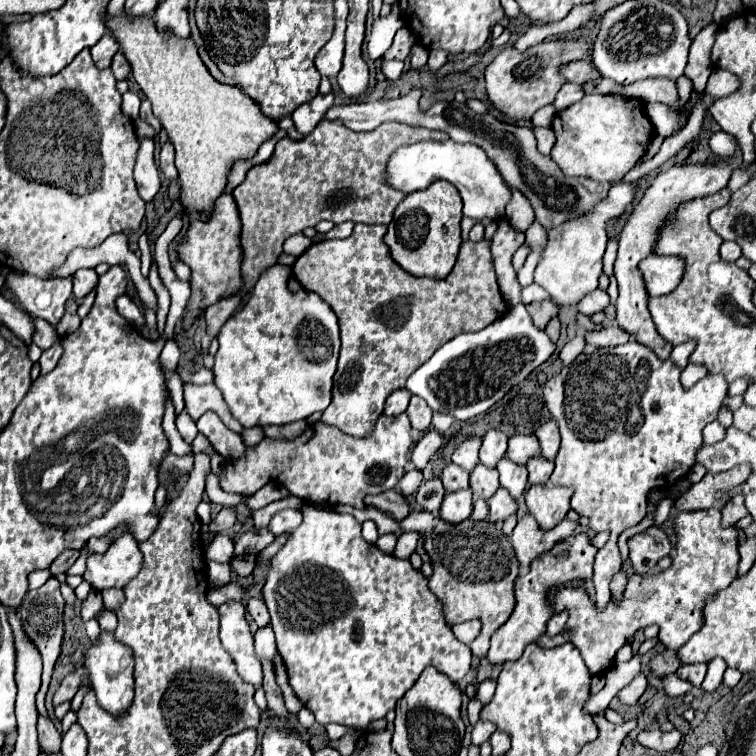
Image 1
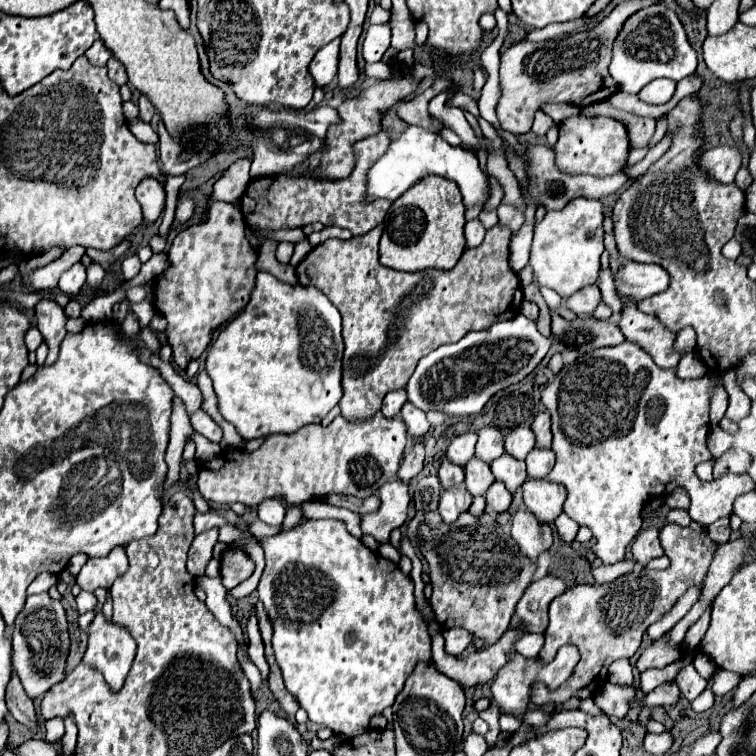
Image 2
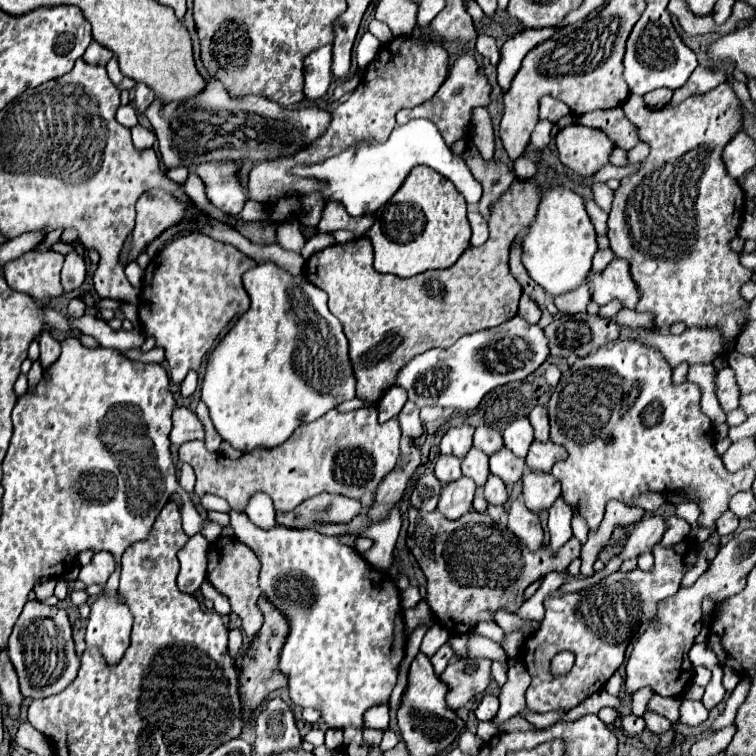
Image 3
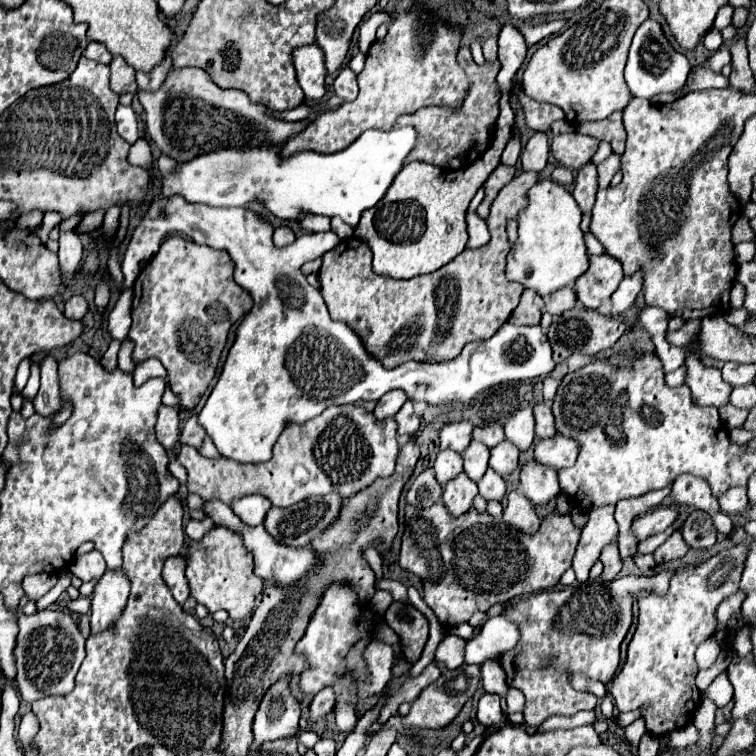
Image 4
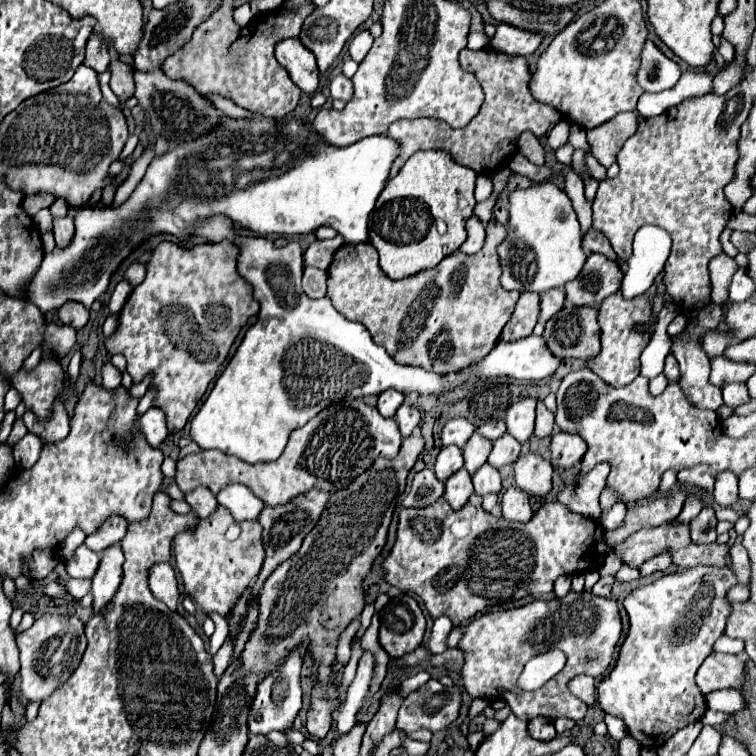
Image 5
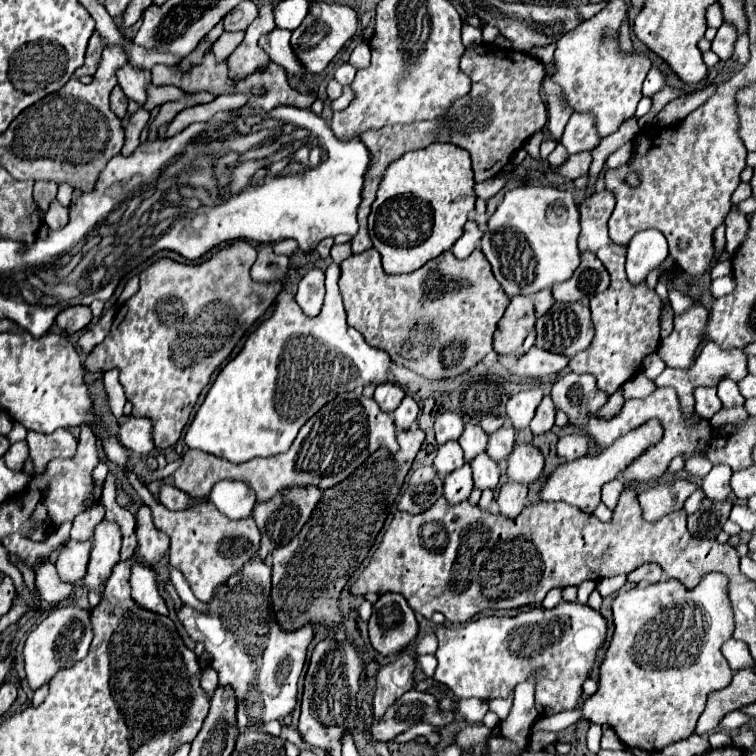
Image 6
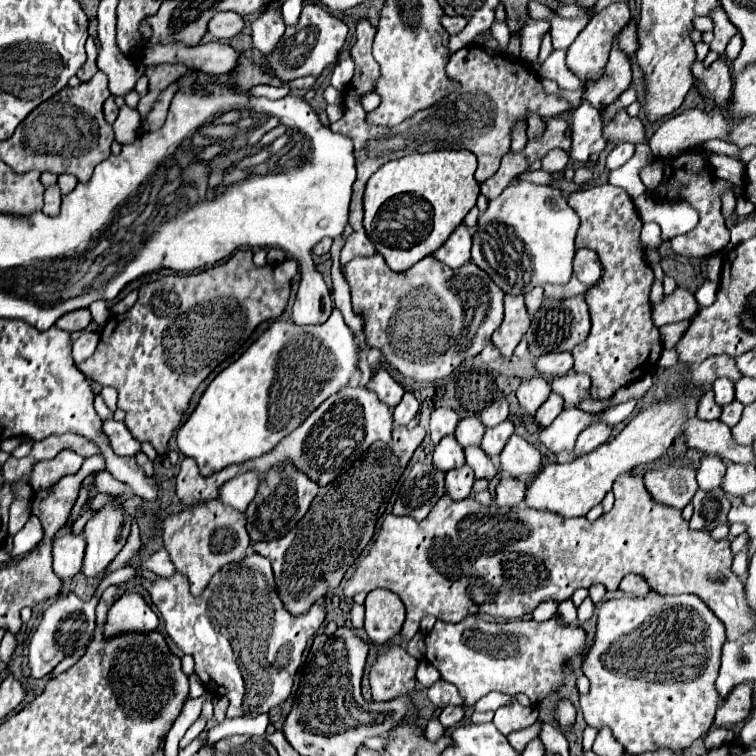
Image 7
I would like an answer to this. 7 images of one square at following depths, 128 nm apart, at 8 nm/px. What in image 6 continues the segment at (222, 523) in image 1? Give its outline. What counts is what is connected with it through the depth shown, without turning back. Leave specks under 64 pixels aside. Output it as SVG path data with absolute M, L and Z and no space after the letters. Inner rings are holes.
M136 564L136 568L132 568L130 584L132 584L132 598L140 606L144 606L152 612L168 614L168 604L158 588L158 574L154 568Z

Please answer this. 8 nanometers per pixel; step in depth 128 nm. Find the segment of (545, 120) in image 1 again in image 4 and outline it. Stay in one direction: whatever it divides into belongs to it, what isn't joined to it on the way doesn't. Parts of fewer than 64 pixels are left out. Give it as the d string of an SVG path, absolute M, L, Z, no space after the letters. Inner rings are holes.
M534 132L534 136L528 140L528 144L524 146L522 156L520 156L522 168L542 172L546 166L546 160L548 160L548 152L550 152L550 146L548 146L546 132Z

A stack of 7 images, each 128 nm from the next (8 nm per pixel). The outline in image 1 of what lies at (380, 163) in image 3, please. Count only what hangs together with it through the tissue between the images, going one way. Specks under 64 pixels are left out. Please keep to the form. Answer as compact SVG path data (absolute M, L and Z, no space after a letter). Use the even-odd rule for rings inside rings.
M422 140L412 146L402 146L388 162L388 182L406 194L424 190L436 180L448 180L460 190L464 200L464 216L474 218L476 222L482 222L484 218L500 220L504 216L506 204L512 198L510 186L500 176L496 164L476 144L458 144L454 140Z

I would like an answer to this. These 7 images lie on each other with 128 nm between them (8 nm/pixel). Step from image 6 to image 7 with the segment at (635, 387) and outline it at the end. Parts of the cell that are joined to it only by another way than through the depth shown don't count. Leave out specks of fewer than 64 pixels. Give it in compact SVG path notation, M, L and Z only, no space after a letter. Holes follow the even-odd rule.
M588 398L583 400L580 404L578 404L578 406L575 407L587 412L598 412L598 410L606 408L606 406L610 404L610 400L612 400L612 398L606 398L606 400L602 400L602 402L600 402L600 400L593 400Z

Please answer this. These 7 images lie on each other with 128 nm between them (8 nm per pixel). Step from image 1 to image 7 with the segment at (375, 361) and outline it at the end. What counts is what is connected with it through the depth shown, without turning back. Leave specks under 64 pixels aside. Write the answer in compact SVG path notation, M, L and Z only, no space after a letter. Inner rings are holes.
M376 252L350 260L344 276L352 290L352 310L364 324L368 348L382 350L392 368L418 382L442 380L466 358L478 356L504 316L504 292L474 262L450 268L428 256L408 272L392 272Z

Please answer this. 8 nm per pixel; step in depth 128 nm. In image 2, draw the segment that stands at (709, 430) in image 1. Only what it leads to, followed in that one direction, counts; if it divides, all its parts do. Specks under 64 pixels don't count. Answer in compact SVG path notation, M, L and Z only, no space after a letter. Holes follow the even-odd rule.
M712 426L710 434L708 434L708 450L712 452L712 456L722 456L730 444L732 444L734 436L724 432L720 426Z

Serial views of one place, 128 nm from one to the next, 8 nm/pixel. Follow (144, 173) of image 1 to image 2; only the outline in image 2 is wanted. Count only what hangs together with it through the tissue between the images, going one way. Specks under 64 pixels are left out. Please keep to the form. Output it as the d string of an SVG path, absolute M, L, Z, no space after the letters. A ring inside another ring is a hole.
M146 176L138 188L136 188L136 200L140 202L142 206L142 212L144 212L144 222L148 226L152 226L156 222L156 218L160 216L162 208L164 208L164 186L152 178L152 176Z

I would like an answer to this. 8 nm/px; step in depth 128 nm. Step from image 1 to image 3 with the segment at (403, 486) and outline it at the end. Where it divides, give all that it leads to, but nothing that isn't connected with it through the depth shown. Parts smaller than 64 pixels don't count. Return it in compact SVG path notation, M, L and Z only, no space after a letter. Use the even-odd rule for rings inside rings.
M396 504L386 518L374 522L370 520L368 514L358 514L354 520L347 524L325 524L319 523L318 529L331 536L342 534L342 532L358 532L360 536L368 536L374 544L372 548L364 554L370 564L376 564L376 568L390 568L392 564L392 554L394 554L394 544L398 540L400 528L402 528L402 514L400 506Z

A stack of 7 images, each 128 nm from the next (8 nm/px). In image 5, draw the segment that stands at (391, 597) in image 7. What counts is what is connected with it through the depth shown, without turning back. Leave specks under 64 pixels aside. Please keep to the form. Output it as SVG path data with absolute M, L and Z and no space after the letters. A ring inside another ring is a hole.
M412 596L392 598L380 610L380 644L390 656L414 652L422 644L424 632L426 618Z

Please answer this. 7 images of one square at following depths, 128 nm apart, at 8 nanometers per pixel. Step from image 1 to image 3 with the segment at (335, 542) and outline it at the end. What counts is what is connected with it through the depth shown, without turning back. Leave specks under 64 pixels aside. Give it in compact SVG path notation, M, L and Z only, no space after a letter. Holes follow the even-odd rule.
M230 510L230 518L236 538L248 544L262 562L262 594L288 620L288 636L278 666L288 678L292 704L318 710L322 722L332 728L364 728L364 712L390 700L406 658L406 626L398 586L390 576L372 568L352 546L342 544L338 536L326 536L314 528L288 529L280 525L264 530L236 510Z

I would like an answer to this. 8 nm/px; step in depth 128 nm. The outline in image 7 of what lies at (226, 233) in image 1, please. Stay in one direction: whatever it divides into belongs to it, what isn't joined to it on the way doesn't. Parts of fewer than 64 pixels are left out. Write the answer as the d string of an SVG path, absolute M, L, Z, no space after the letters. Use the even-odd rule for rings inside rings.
M236 250L226 262L192 274L168 274L140 286L136 304L124 314L106 322L96 352L78 368L86 378L118 390L118 408L126 410L126 424L140 442L150 442L158 454L164 454L170 438L178 430L194 390L208 374L232 356L264 320L278 318L290 296L290 282L298 272L296 260L256 268L252 250Z

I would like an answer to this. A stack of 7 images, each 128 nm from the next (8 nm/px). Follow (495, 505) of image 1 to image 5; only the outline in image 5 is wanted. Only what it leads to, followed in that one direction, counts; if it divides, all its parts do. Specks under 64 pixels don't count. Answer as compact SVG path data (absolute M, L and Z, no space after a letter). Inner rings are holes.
M484 464L474 476L474 490L480 496L486 494L498 494L502 490L502 480L500 480L500 472L496 468L492 468L490 464Z

